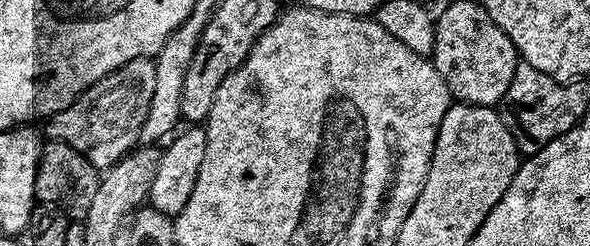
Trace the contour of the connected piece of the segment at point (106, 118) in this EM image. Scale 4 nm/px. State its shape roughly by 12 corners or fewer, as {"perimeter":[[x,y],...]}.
{"perimeter":[[153,59],[131,60],[48,119],[104,172],[138,145]]}

